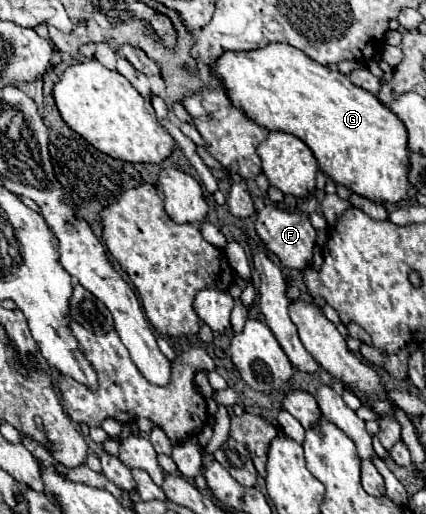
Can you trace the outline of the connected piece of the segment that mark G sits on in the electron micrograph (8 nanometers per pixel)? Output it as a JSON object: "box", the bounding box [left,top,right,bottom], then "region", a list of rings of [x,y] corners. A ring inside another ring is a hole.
{"box":[212,42,410,204],"region":[[[282,42],[248,52],[224,52],[212,70],[238,110],[242,110],[252,122],[264,126],[266,130],[280,130],[298,136],[316,156],[320,170],[334,182],[344,184],[352,192],[374,202],[396,204],[406,198],[406,190],[410,186],[406,178],[410,166],[406,128],[402,128],[398,116],[394,116],[394,112],[390,112],[390,108],[386,108],[374,94],[350,84],[348,76],[314,62],[302,50]]]}

